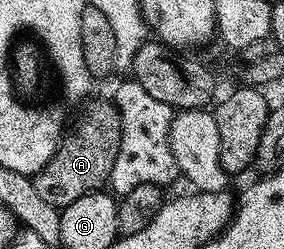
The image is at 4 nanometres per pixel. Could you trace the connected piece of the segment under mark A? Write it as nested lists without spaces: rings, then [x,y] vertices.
[[[92,97],[86,103],[87,111],[75,130],[75,135],[64,137],[57,152],[33,176],[35,187],[41,200],[62,208],[81,200],[81,196],[92,194],[94,190],[103,190],[110,180],[113,162],[121,146],[121,116],[113,101]]]

